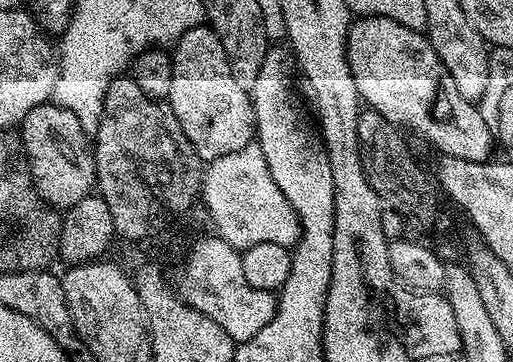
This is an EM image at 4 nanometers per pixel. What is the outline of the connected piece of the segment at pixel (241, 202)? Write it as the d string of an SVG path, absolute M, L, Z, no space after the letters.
M256 142L248 143L235 153L227 153L227 157L212 160L204 168L200 198L205 199L205 207L213 218L216 234L231 246L244 249L260 243L274 243L292 248L301 235L301 222L297 210L283 197L283 189L275 185L275 177L271 177L271 169L267 169L267 161L263 157L263 149Z

